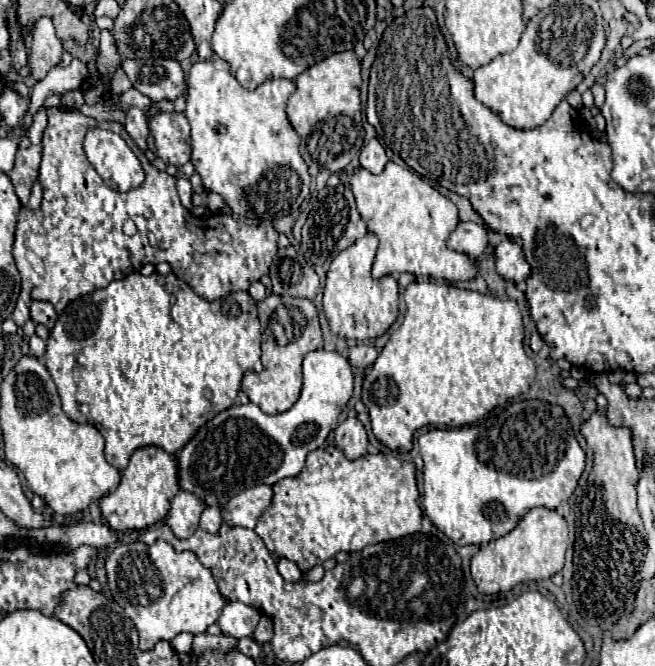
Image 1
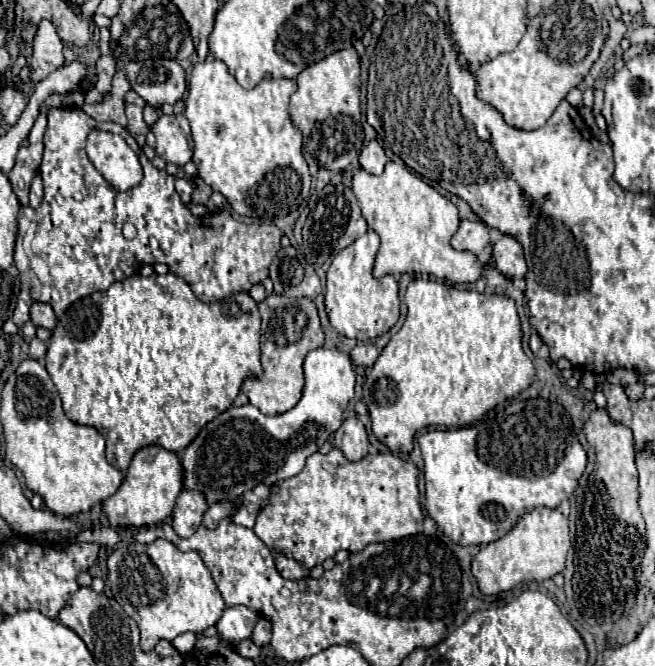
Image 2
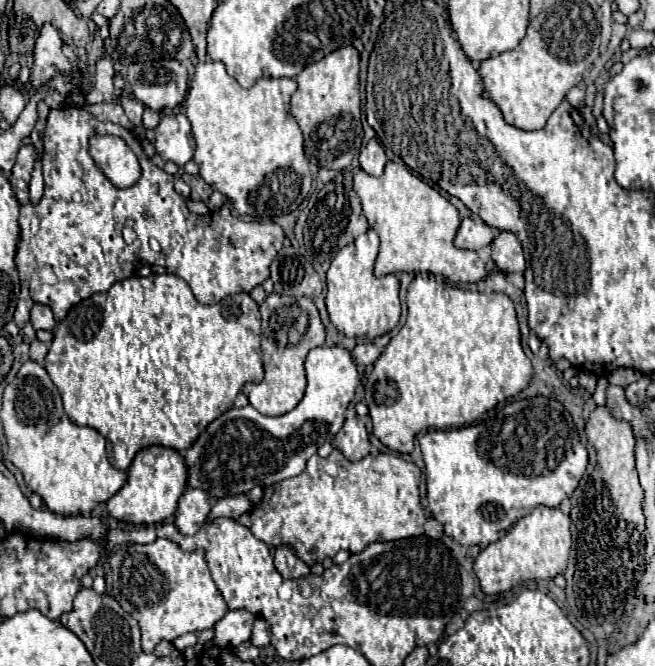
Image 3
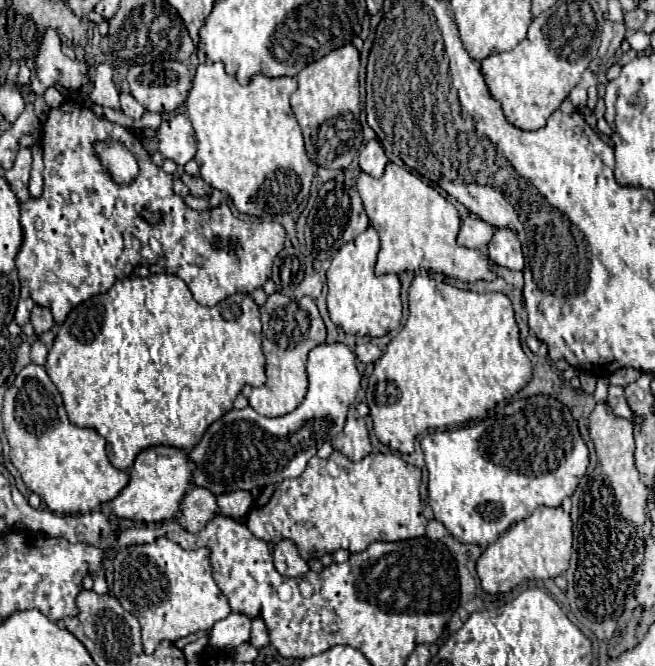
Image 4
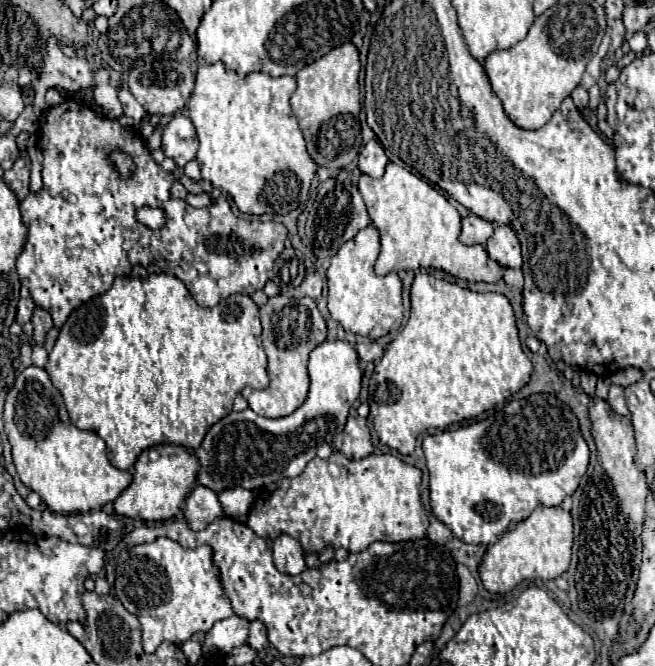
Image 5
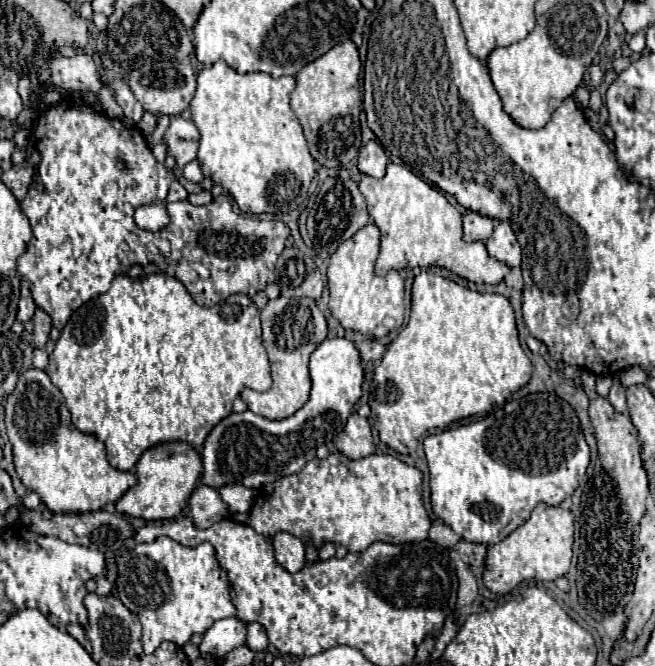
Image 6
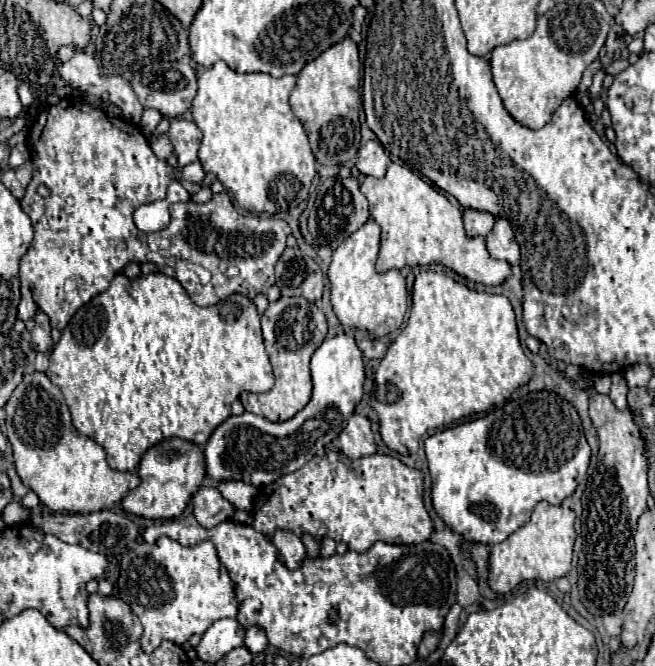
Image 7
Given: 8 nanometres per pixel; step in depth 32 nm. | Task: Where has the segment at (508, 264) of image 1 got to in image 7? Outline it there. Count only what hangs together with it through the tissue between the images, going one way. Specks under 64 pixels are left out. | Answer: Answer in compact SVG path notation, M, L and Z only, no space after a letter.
M506 218L494 220L494 228L490 230L486 244L488 244L488 252L492 258L506 260L512 266L520 262L520 248L514 238L514 232L510 228L510 222Z

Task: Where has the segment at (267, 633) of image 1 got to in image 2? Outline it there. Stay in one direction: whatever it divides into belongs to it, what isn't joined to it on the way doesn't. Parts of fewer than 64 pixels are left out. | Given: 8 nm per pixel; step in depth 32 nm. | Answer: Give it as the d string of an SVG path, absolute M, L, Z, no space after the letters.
M260 618L260 620L256 622L254 632L252 632L252 642L254 642L256 646L266 646L266 644L270 644L270 624L268 624L268 620Z

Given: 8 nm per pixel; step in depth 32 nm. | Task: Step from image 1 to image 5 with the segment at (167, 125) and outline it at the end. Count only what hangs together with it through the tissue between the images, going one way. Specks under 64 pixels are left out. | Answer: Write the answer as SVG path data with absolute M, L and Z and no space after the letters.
M176 114L164 128L162 148L164 154L174 158L174 162L180 168L186 166L190 160L194 160L198 152L198 136L192 120L182 114Z

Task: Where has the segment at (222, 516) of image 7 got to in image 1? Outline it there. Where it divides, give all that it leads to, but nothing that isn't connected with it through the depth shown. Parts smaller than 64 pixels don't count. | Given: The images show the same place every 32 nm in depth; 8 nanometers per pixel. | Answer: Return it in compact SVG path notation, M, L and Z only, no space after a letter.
M180 490L172 500L172 508L166 524L172 528L172 532L178 538L188 538L198 528L200 514L204 510L206 510L206 504L194 492Z

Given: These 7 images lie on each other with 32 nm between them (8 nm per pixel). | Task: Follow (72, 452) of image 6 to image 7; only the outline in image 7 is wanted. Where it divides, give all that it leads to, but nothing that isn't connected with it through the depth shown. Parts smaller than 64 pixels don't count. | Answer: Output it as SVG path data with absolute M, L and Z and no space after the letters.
M34 372L26 374L22 384L16 388L6 410L6 436L12 444L16 472L22 478L22 484L36 492L40 502L54 512L68 514L92 514L100 510L108 510L122 502L122 498L132 492L140 484L140 476L136 472L116 472L106 462L106 452L86 436L80 436L70 420L70 410L64 402L64 396L58 386L52 388L52 382L46 374Z

